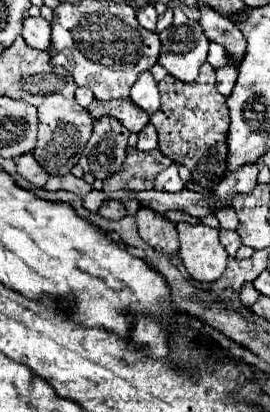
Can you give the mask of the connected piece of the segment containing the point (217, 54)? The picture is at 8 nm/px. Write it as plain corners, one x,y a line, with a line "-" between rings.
209,42
209,51
206,60
213,68
219,68
227,64
227,52
223,52
223,46
215,42

